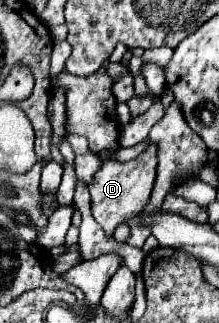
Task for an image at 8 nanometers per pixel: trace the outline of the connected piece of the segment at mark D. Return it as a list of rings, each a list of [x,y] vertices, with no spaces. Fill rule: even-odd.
[[[151,143],[145,153],[137,159],[119,163],[119,161],[105,161],[101,169],[93,175],[89,183],[91,193],[91,215],[103,227],[105,235],[111,235],[115,227],[127,219],[131,219],[137,211],[145,207],[149,201],[153,181],[155,181],[155,167],[157,167],[157,145]]]

